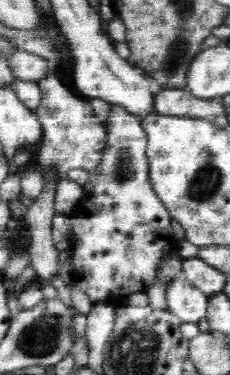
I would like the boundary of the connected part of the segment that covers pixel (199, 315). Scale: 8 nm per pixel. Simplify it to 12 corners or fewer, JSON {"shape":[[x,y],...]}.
{"shape":[[182,268],[166,289],[181,324],[206,317],[210,296],[191,285]]}

